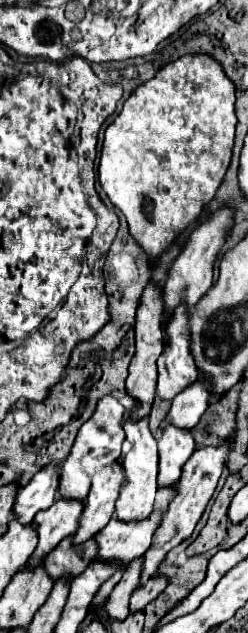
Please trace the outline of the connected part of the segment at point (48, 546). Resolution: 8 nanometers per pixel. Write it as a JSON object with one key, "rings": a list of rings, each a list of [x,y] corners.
{"rings":[[[58,498],[48,510],[36,514],[36,528],[38,528],[38,546],[30,558],[30,562],[40,562],[58,542],[76,532],[80,526],[80,516],[84,512],[84,502],[74,498]]]}

